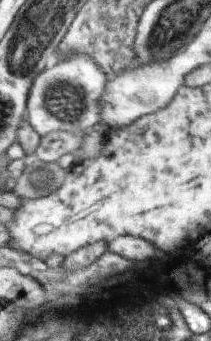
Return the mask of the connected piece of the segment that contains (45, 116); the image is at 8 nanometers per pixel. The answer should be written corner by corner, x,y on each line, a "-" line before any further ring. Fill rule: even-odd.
89,55
60,57
54,67
34,76
26,100
25,119
40,137
51,131
83,134
91,129
91,124
100,122
97,100
106,82
99,65

